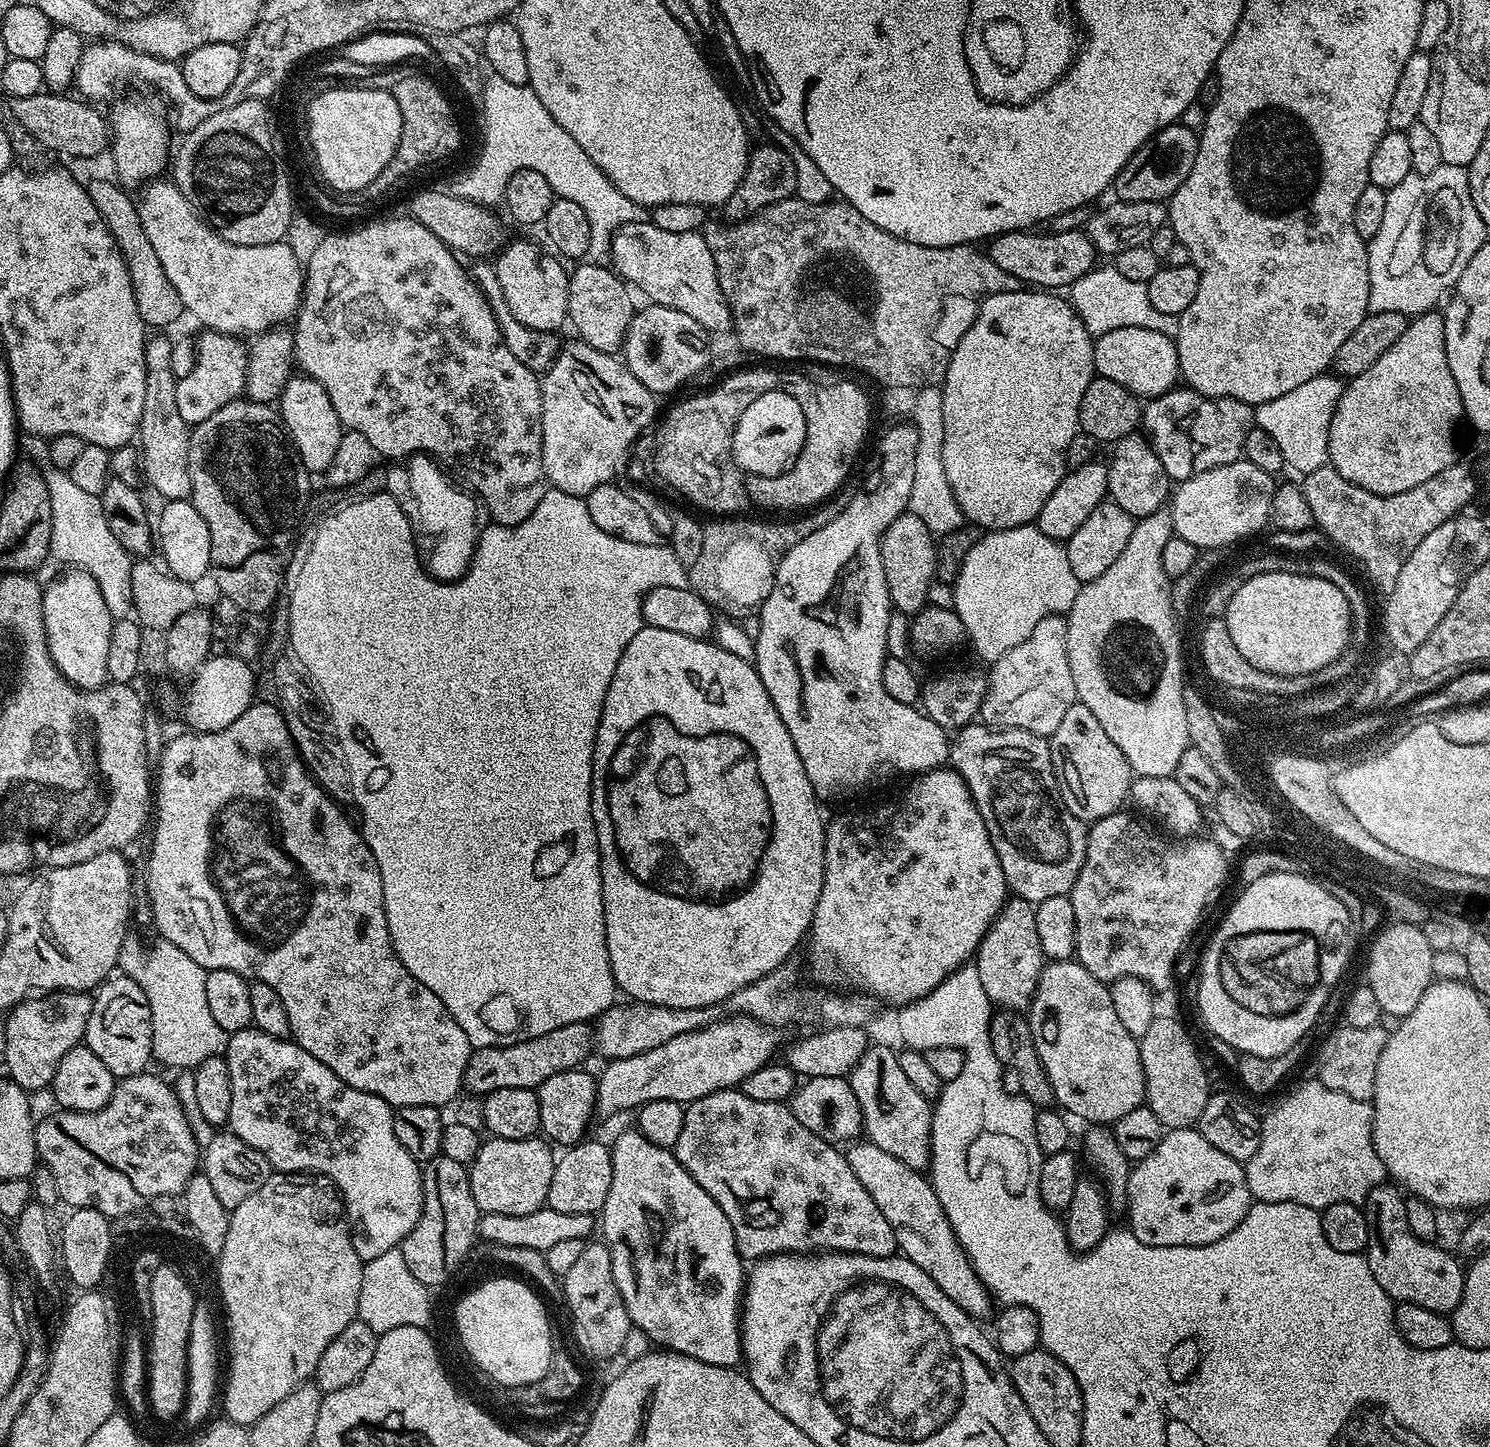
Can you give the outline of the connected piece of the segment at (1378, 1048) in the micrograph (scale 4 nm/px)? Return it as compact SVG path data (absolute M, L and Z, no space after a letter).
M1383 1023L1374 1026L1339 1026L1324 1040L1320 1053L1316 1056L1316 1072L1318 1082L1330 1090L1338 1090L1338 1094L1346 1094L1346 1098L1371 1101L1376 1085L1378 1062L1382 1058L1382 1050L1390 1035Z

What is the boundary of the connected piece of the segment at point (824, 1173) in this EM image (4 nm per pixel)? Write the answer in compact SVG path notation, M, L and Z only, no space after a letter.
M724 1088L720 1092L711 1092L702 1098L692 1101L684 1110L684 1121L682 1122L682 1135L674 1149L676 1161L696 1179L698 1186L718 1202L718 1206L726 1213L732 1221L732 1229L736 1231L736 1248L741 1257L755 1257L757 1254L816 1254L825 1252L857 1252L863 1256L890 1256L897 1251L896 1232L886 1222L882 1210L878 1210L874 1198L866 1194L866 1186L858 1182L854 1170L850 1170L847 1155L837 1145L823 1140L818 1134L806 1130L798 1118L794 1118L791 1107L783 1103L754 1102L754 1098L746 1098L746 1094L736 1088Z

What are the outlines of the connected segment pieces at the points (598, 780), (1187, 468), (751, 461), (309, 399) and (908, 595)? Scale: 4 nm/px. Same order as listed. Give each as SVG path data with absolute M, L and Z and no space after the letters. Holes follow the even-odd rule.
M641 626L638 634L630 638L630 646L622 650L622 658L618 658L618 670L614 670L610 690L606 690L606 702L598 734L594 738L592 755L590 810L600 851L606 946L617 989L623 995L624 992L628 995L625 997L642 1004L671 1008L711 1008L719 1005L719 1000L720 1003L727 1001L738 990L781 967L787 961L784 959L799 944L801 947L806 933L811 929L812 915L824 881L826 820L820 817L820 808L816 803L816 791L812 788L810 778L806 778L806 770L802 766L802 758L798 758L794 738L790 738L790 730L786 730L755 667L707 639L699 640L686 634L674 634L671 630ZM659 884L669 888L672 896L668 892L659 892L656 889Z
M1177 386L1170 392L1164 392L1161 396L1149 399L1142 408L1142 428L1152 447L1156 449L1156 454L1162 466L1168 473L1174 474L1177 481L1187 480L1194 476L1196 468L1196 454L1198 454L1198 444L1196 444L1196 418L1200 416L1200 406L1218 406L1218 401L1211 396L1198 398L1198 393L1194 393L1194 398L1178 398L1188 394L1187 386Z
M767 392L762 394L762 398L754 398L754 402L750 402L750 406L746 406L746 410L736 419L736 429L732 435L732 458L741 473L749 477L777 476L792 467L802 450L805 438L806 418L802 414L802 406L798 406L798 402L790 398L790 394Z
M303 374L293 375L284 387L284 393L278 401L280 419L288 429L288 437L300 459L300 467L305 473L327 473L330 462L334 462L334 454L338 451L338 442L344 437L345 429L340 422L340 414L334 410L334 402L330 402L330 394L314 378Z
M911 510L903 512L885 530L880 538L882 570L886 574L888 596L897 613L915 614L929 603L928 589L933 583L936 572L936 544L931 530Z

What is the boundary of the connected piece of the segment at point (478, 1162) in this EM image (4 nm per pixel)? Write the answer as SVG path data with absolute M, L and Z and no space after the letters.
M488 1138L481 1143L478 1154L468 1168L472 1197L480 1207L481 1213L517 1216L530 1214L547 1205L550 1182L554 1178L557 1161L557 1157L552 1156L547 1146L549 1147L540 1138L530 1140Z

